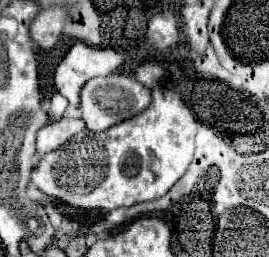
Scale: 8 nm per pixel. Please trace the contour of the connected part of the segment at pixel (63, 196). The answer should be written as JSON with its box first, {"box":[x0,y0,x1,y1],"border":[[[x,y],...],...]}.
{"box":[32,87,198,211],"border":[[[162,87],[152,89],[152,93],[154,97],[150,109],[146,109],[138,117],[112,125],[110,129],[94,137],[94,141],[102,141],[102,153],[106,153],[106,177],[102,177],[102,181],[98,181],[94,189],[70,189],[70,185],[58,185],[54,169],[44,163],[38,163],[38,167],[34,169],[32,185],[70,207],[102,211],[132,207],[136,203],[164,197],[172,189],[172,185],[186,173],[192,161],[198,121],[178,93]]]}

